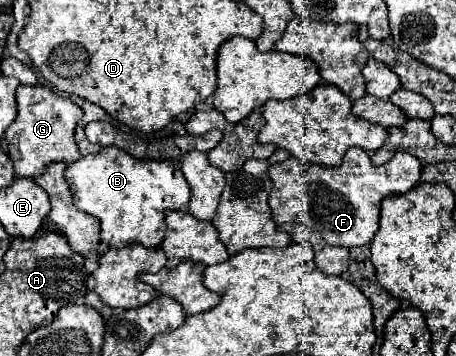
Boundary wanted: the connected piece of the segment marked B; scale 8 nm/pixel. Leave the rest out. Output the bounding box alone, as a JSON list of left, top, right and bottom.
[64,147,190,247]

